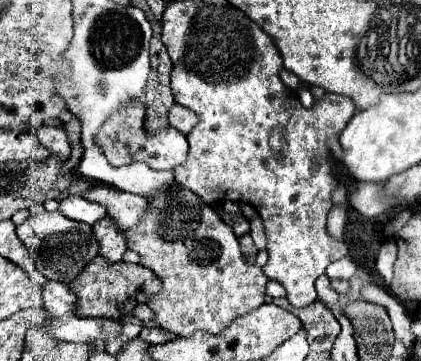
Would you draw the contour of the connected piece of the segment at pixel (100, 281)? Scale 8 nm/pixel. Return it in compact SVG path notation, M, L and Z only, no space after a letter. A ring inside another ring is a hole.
M96 256L70 284L70 290L76 294L78 304L76 304L76 314L78 316L102 316L102 318L112 318L120 320L122 316L130 316L134 306L142 300L146 300L150 294L158 292L162 282L144 266L140 264L126 264L126 262L116 262L108 264L102 256Z

